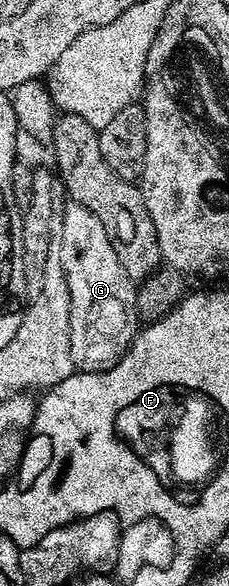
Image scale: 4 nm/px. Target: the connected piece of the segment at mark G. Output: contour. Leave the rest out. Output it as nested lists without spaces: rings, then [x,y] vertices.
[[[73,201],[60,211],[60,261],[66,270],[68,293],[72,301],[72,314],[69,318],[71,334],[72,363],[77,372],[102,372],[112,368],[126,354],[134,337],[140,329],[136,297],[138,288],[135,280],[124,273],[124,265],[120,265],[120,257],[116,257],[116,249],[112,249],[112,241],[108,233],[104,233],[104,225],[100,225],[100,217],[92,213],[84,205]]]

